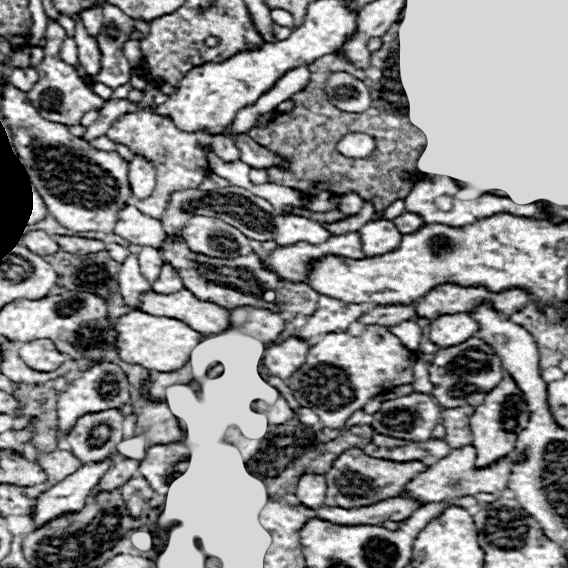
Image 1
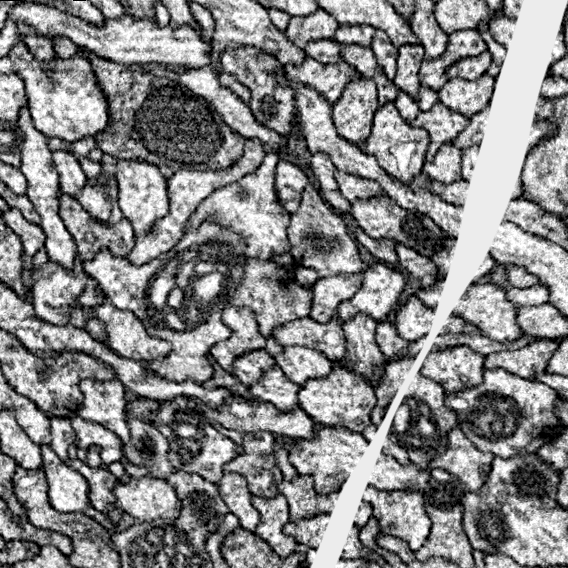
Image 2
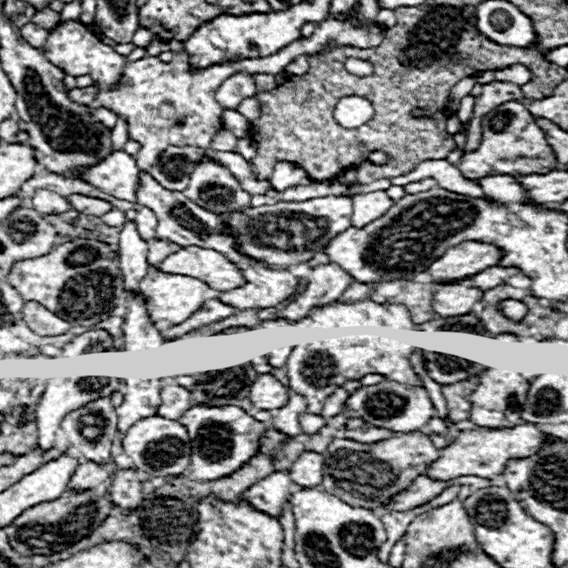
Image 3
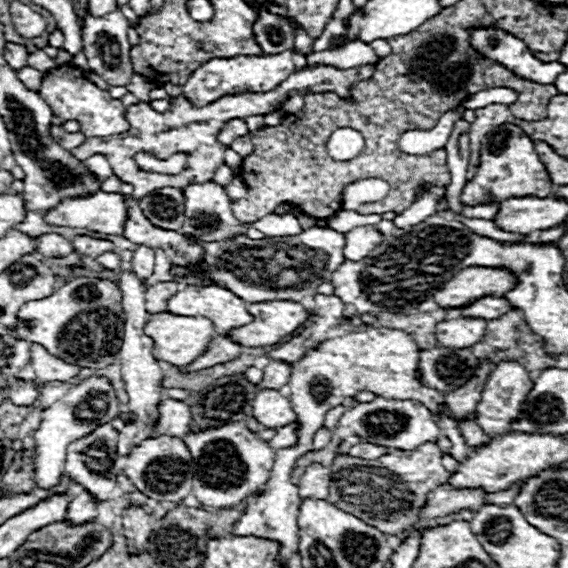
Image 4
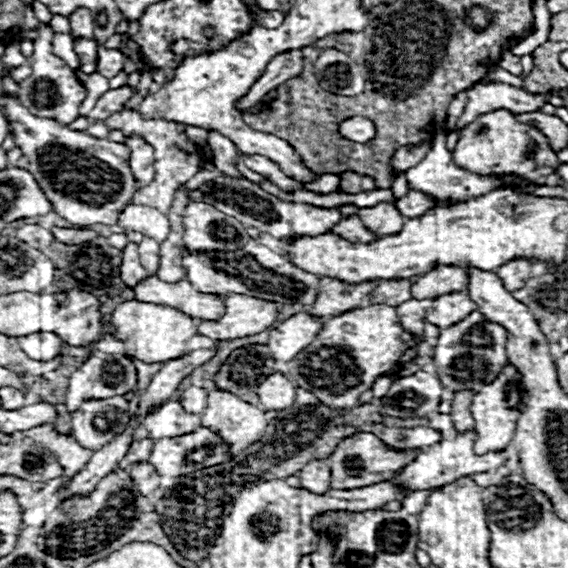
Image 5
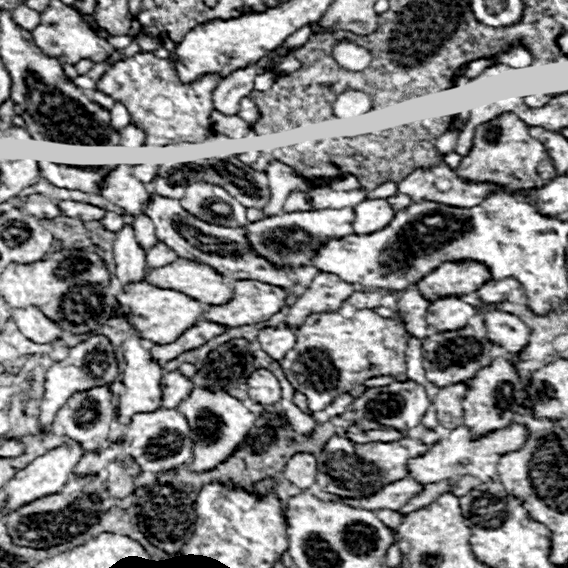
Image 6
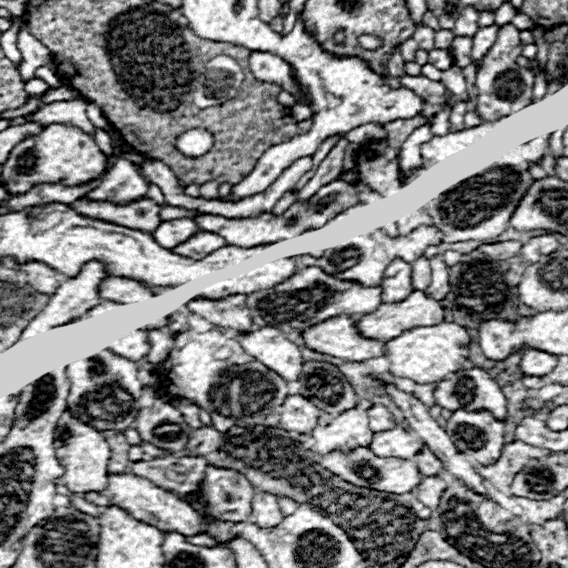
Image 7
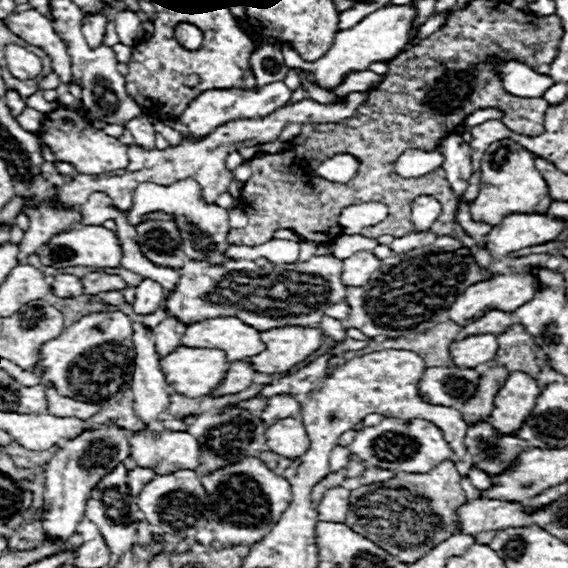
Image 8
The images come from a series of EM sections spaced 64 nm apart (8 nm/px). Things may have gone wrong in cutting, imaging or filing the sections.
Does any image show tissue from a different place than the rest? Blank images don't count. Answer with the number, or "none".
2

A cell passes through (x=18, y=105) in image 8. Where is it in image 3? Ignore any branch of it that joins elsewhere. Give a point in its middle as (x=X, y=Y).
(x=20, y=13)

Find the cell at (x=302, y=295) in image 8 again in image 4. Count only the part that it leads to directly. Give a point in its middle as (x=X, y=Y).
(x=286, y=267)

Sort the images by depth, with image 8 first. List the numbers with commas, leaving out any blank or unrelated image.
8, 4, 3, 6, 1, 5, 7

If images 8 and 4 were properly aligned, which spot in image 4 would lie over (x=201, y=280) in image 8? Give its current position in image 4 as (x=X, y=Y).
(x=195, y=248)

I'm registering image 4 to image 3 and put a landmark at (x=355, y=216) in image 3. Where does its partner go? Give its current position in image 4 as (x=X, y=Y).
(x=354, y=249)

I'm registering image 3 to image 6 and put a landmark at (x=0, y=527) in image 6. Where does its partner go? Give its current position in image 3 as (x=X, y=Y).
(x=4, y=531)

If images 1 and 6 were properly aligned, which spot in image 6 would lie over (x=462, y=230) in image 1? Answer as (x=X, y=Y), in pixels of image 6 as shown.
(x=460, y=213)

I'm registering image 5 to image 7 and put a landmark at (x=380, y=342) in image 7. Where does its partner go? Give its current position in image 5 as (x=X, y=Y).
(x=193, y=321)

